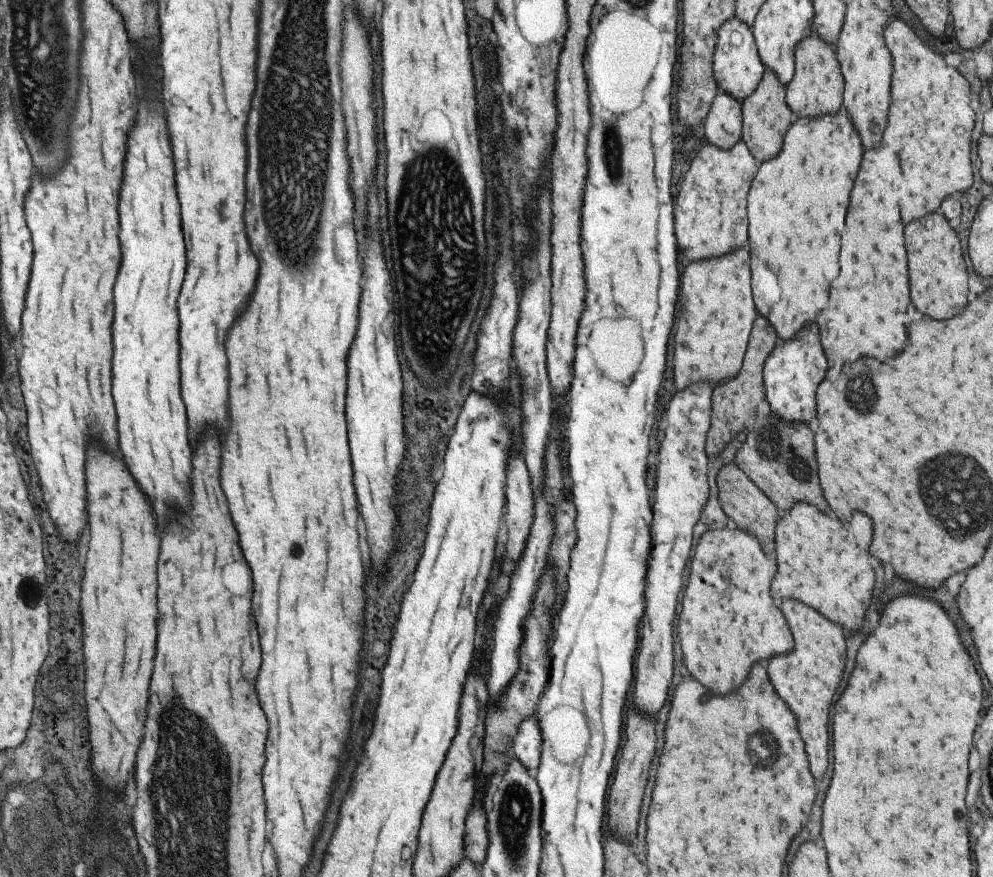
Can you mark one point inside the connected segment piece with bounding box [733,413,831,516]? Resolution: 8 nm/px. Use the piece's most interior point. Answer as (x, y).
(778, 457)

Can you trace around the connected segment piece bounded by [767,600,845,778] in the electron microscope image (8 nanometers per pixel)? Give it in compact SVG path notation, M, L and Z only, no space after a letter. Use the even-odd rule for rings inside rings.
M785 600L781 612L793 636L795 648L785 656L771 658L767 662L767 676L777 696L787 704L787 708L793 712L797 720L797 728L809 760L809 772L813 774L813 778L821 778L823 772L827 770L829 706L845 666L845 638L839 626L831 624L821 614L817 614L811 608L805 608L799 602Z

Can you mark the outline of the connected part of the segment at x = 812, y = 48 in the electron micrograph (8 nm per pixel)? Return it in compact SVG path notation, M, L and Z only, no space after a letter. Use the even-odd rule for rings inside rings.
M811 33L807 39L796 44L794 49L794 71L791 80L784 86L784 97L789 110L795 115L795 118L813 118L819 114L833 114L842 110L842 92L843 79L836 61L836 55L833 47L823 43L815 33Z

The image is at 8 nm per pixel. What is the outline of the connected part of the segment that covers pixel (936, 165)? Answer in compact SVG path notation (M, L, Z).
M892 18L883 31L885 46L891 55L893 74L891 74L891 104L887 114L887 128L881 140L883 148L893 152L893 144L897 144L897 180L899 186L899 208L901 208L901 222L907 224L919 216L935 212L943 198L951 196L953 192L965 192L971 186L971 142L969 132L973 126L973 110L969 106L969 84L963 76L959 76L953 68L945 64L945 60L931 52L912 29L897 18Z

